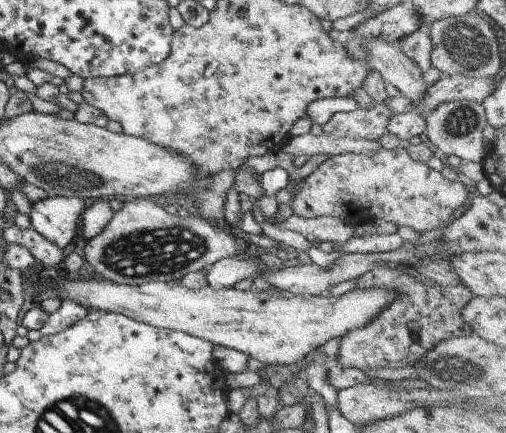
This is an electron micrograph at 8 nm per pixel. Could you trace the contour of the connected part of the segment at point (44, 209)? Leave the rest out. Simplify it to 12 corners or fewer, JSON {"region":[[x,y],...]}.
{"region":[[82,198],[34,202],[31,227],[58,248],[78,232]]}

